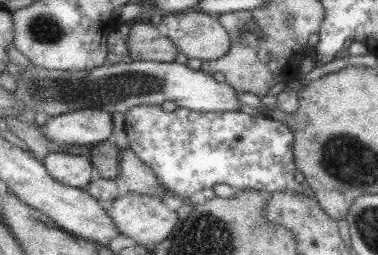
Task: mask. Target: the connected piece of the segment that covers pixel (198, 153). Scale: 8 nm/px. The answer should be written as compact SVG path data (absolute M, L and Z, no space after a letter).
M140 104L125 113L125 131L132 151L154 170L160 184L179 199L189 199L193 193L219 183L227 183L238 190L262 191L267 195L284 190L308 195L310 191L294 178L297 167L292 149L292 131L280 120L276 121L261 113L250 115L241 110L201 112L183 107L164 111L162 106L155 109L150 105Z

